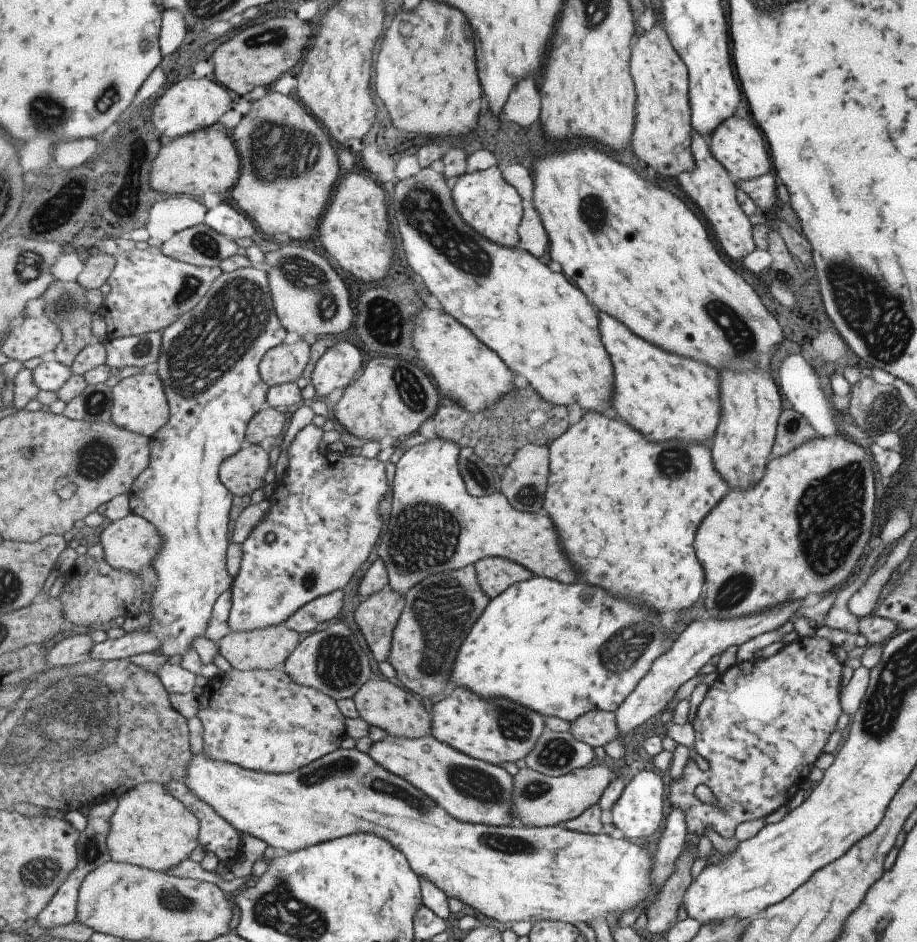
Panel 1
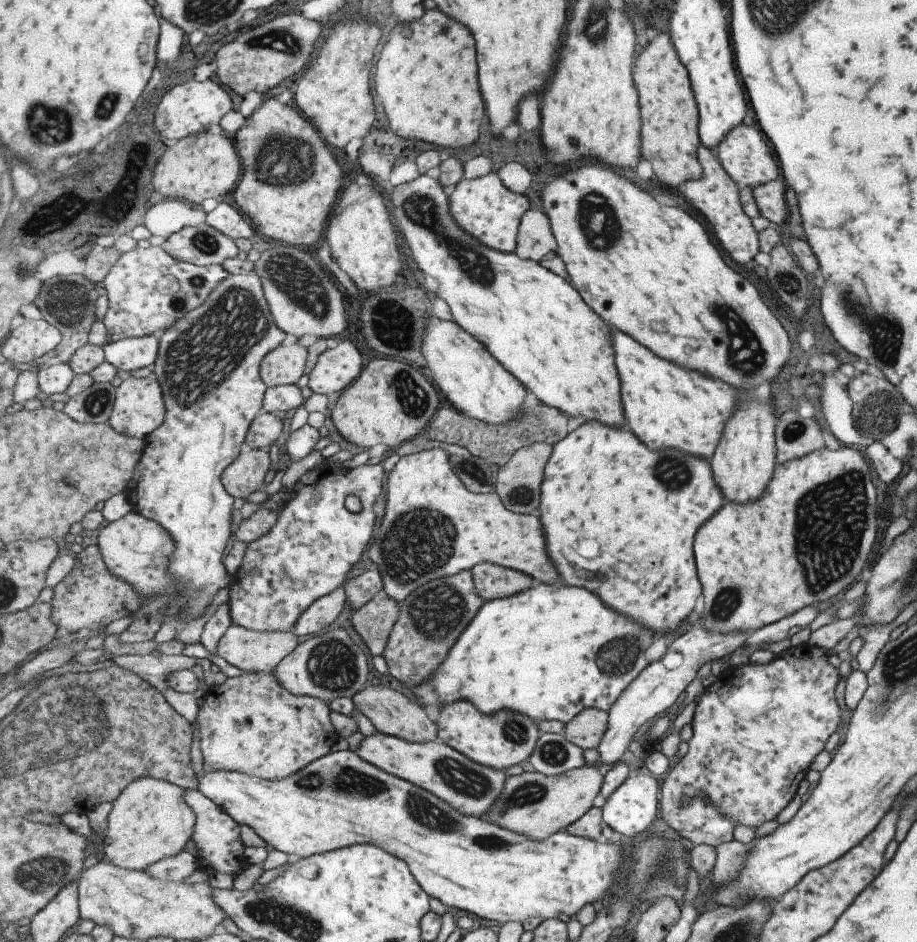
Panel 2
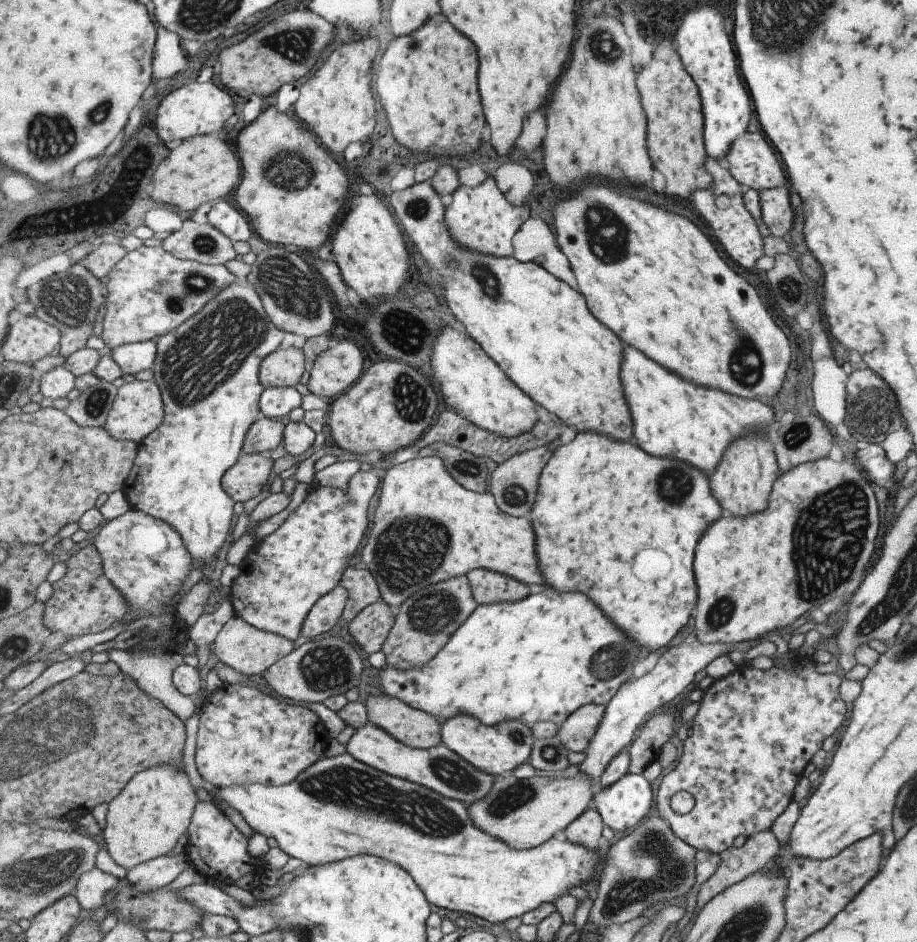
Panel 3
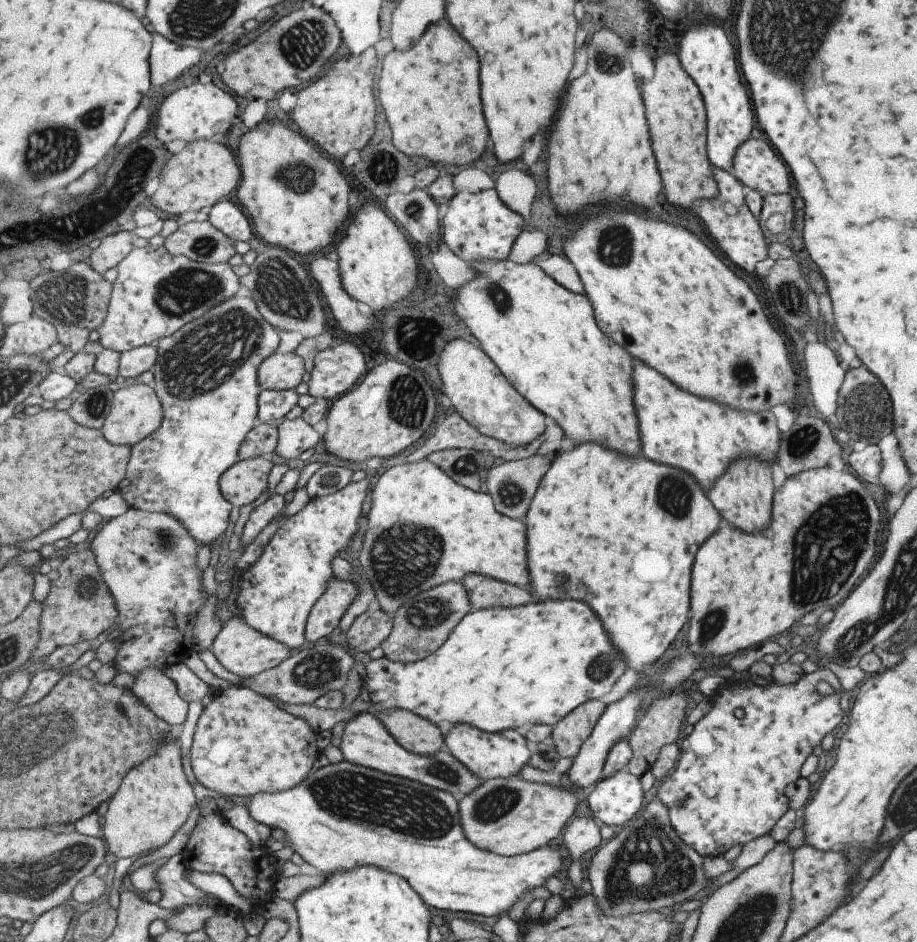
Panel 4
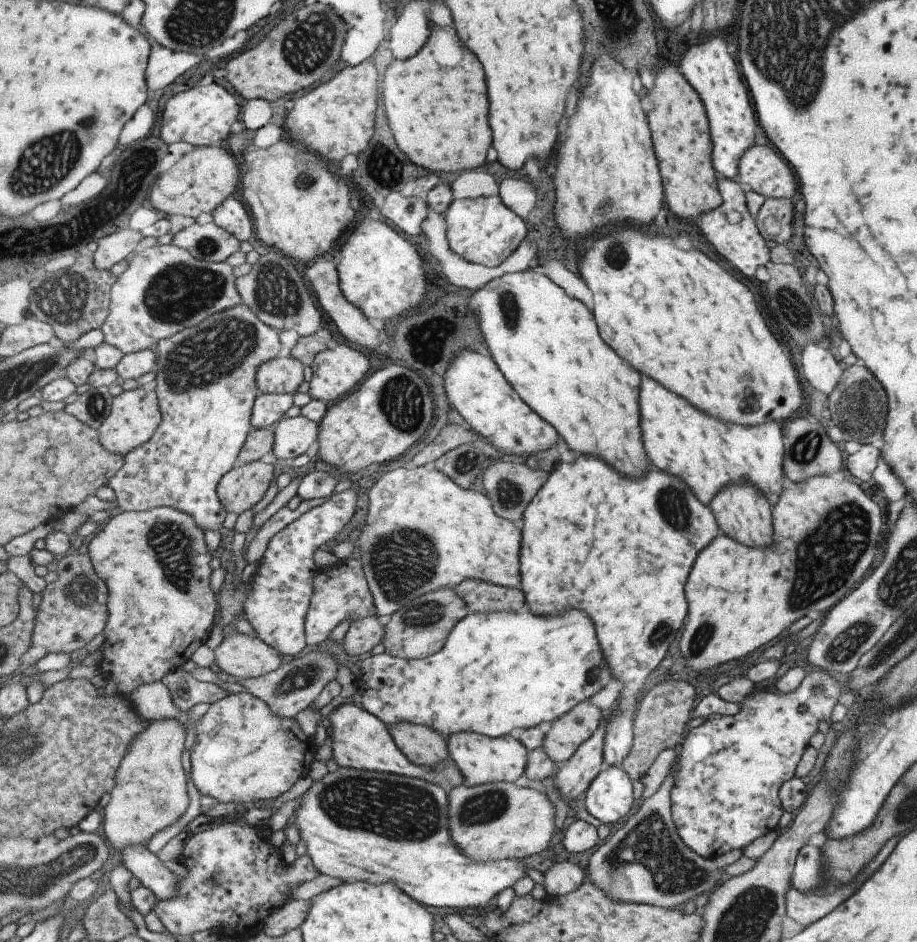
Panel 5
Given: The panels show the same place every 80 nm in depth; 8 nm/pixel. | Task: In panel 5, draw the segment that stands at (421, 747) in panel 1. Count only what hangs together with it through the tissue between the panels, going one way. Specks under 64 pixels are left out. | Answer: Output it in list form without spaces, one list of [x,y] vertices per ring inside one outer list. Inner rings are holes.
[[[341,703],[336,709],[332,710],[328,720],[330,731],[327,732],[327,736],[332,738],[332,756],[339,767],[419,777],[434,783],[447,782],[448,780],[455,786],[465,785],[462,772],[451,759],[433,768],[416,765],[396,744],[390,728],[365,707],[359,708],[355,704]]]

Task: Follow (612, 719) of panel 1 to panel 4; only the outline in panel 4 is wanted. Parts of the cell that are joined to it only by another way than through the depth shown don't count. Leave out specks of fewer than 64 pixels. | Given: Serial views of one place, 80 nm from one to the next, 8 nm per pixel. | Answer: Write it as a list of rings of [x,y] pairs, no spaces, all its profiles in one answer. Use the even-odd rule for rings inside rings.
[[[599,699],[587,701],[553,727],[551,737],[561,757],[573,759],[579,754],[581,746],[591,736],[593,726],[603,716],[605,707]]]

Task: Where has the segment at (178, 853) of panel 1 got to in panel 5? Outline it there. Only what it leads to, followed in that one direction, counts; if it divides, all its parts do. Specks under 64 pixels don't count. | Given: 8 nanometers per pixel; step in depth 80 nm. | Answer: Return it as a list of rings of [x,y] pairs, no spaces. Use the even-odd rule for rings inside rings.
[[[175,717],[163,720],[153,720],[139,736],[131,742],[125,760],[121,762],[121,768],[117,772],[117,786],[113,788],[108,805],[105,807],[103,818],[104,832],[113,850],[119,850],[123,854],[124,848],[129,845],[146,845],[151,836],[171,826],[181,818],[181,814],[189,808],[191,796],[189,796],[189,779],[183,768],[183,750],[185,750],[185,726]]]

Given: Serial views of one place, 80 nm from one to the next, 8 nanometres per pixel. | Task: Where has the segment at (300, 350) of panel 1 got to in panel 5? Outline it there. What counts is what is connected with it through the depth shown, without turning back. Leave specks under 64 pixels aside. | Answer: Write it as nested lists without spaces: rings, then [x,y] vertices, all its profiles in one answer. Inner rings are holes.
[[[277,357],[260,367],[256,374],[261,393],[295,395],[305,382],[305,365],[293,357]]]

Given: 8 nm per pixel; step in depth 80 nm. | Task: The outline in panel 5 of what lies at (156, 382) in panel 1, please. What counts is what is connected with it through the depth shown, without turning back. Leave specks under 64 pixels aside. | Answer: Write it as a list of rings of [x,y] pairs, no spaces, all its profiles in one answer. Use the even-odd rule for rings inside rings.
[[[140,387],[123,391],[114,398],[111,415],[98,430],[101,434],[101,444],[113,454],[126,456],[135,448],[149,442],[160,428],[162,420],[160,401],[155,391],[143,390]]]

